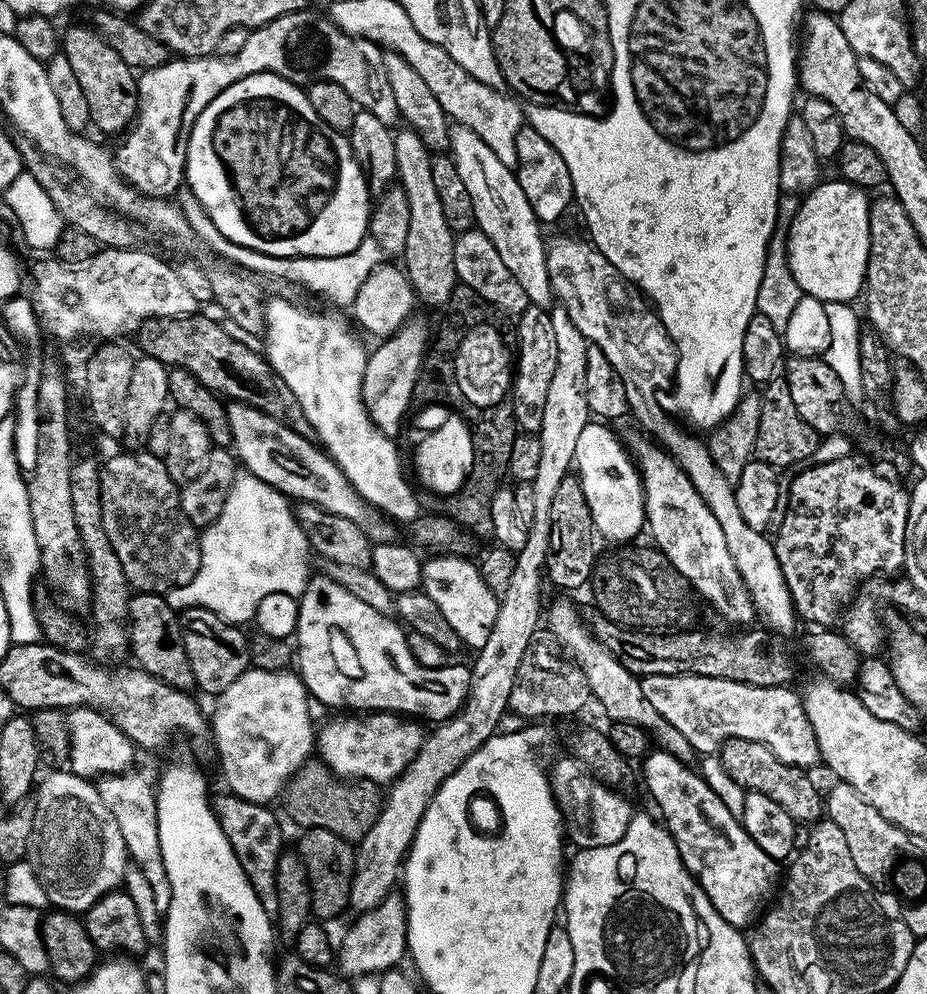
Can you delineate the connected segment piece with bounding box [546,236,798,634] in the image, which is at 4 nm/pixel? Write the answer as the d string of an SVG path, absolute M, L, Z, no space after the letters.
M560 236L553 244L551 241L547 245L548 274L553 297L568 313L574 326L582 330L589 345L602 350L602 354L610 358L610 366L618 370L626 386L631 415L640 419L639 427L655 437L676 457L681 470L690 478L698 494L702 494L706 506L710 506L714 518L718 518L718 526L722 526L730 554L745 580L755 611L760 614L764 612L764 620L769 624L765 625L776 634L794 631L796 624L798 625L796 608L777 562L773 541L765 533L746 526L746 521L738 510L736 489L724 479L722 470L714 466L714 458L708 453L707 443L701 437L699 440L698 437L683 432L660 409L660 400L652 388L673 387L676 379L676 343L670 338L659 315L650 307L649 301L621 276L619 270L597 250L595 244L584 240Z

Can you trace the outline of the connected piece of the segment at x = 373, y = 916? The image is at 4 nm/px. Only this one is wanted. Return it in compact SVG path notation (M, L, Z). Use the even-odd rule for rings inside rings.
M389 894L378 905L359 913L348 928L344 941L338 944L339 971L348 978L359 978L371 972L383 974L395 969L408 951L408 912L404 908L404 897Z

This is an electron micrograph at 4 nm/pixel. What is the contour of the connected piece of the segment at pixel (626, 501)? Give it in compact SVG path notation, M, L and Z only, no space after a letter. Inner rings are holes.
M590 422L578 437L575 467L592 515L592 527L608 540L632 540L645 527L644 485L625 445L604 422Z

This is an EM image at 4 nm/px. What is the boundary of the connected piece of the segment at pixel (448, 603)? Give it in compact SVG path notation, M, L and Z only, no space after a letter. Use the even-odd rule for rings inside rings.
M433 555L423 561L420 569L422 591L434 598L434 606L442 610L442 618L458 634L461 645L479 650L486 646L492 629L494 615L494 594L484 582L480 569L471 559L463 556Z

